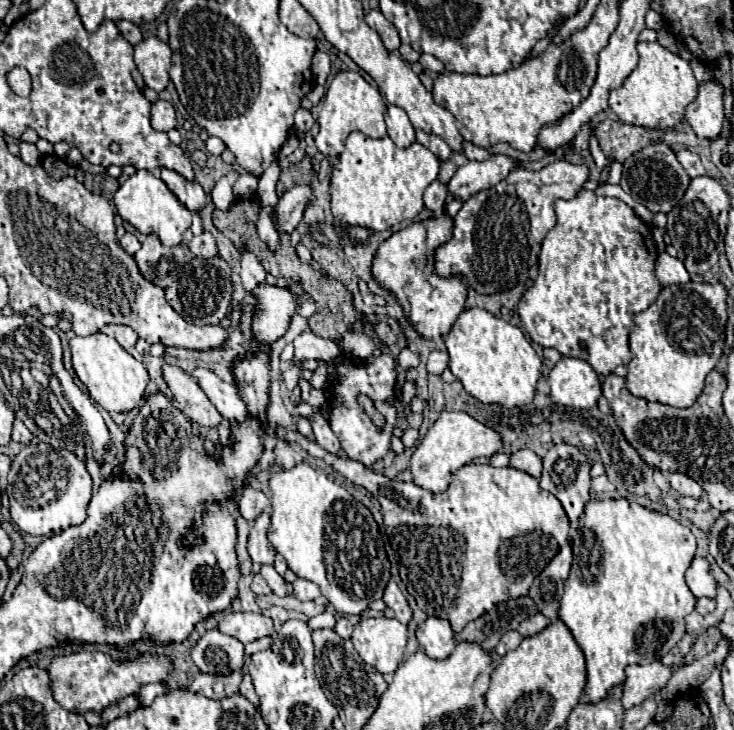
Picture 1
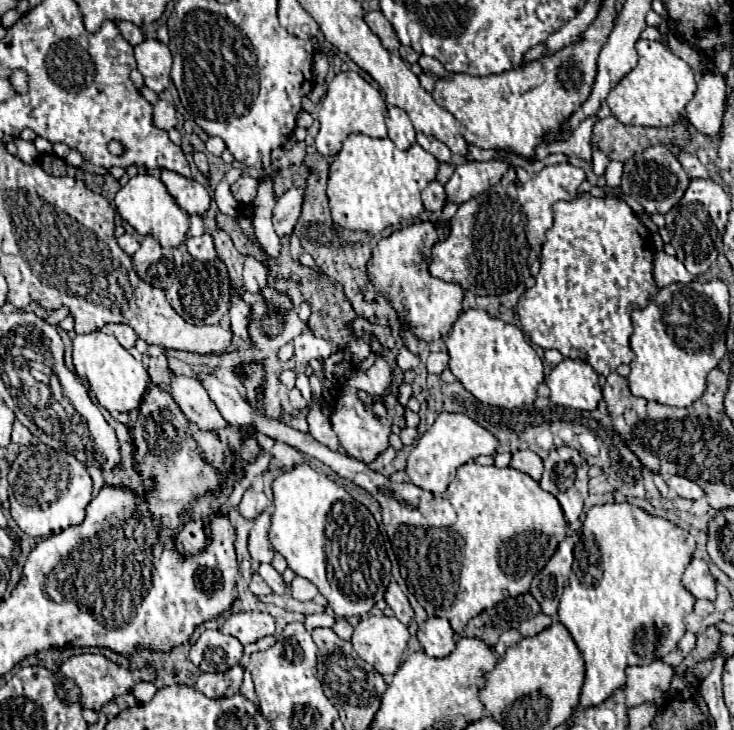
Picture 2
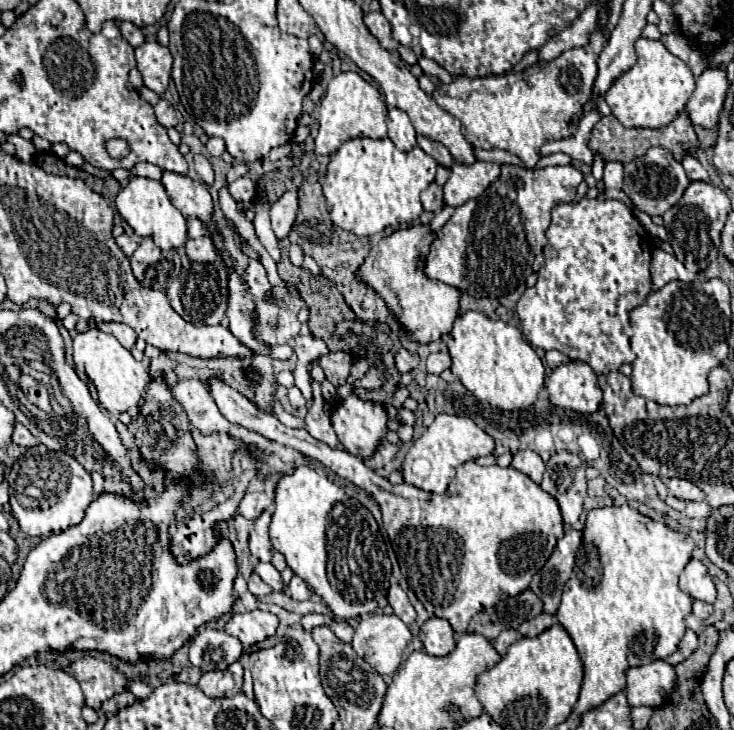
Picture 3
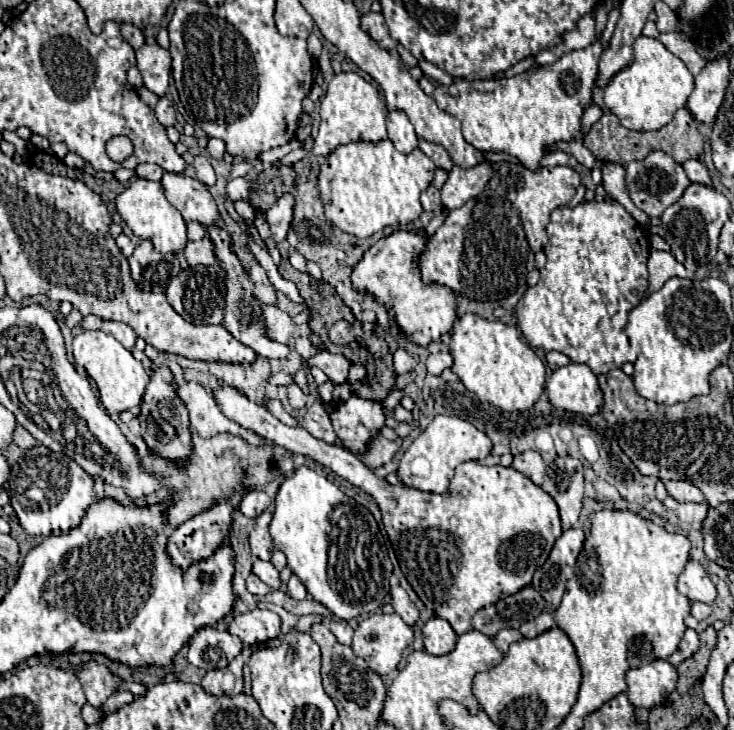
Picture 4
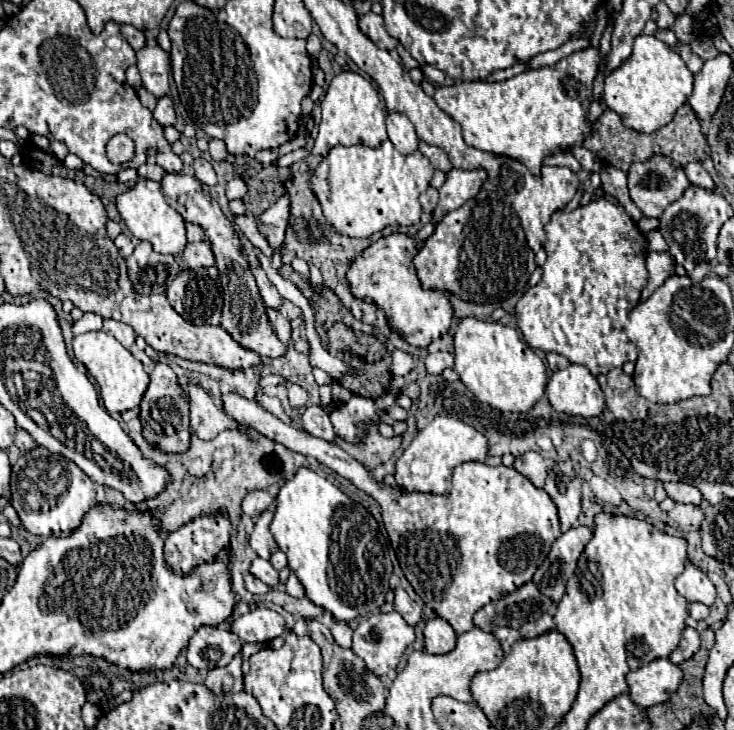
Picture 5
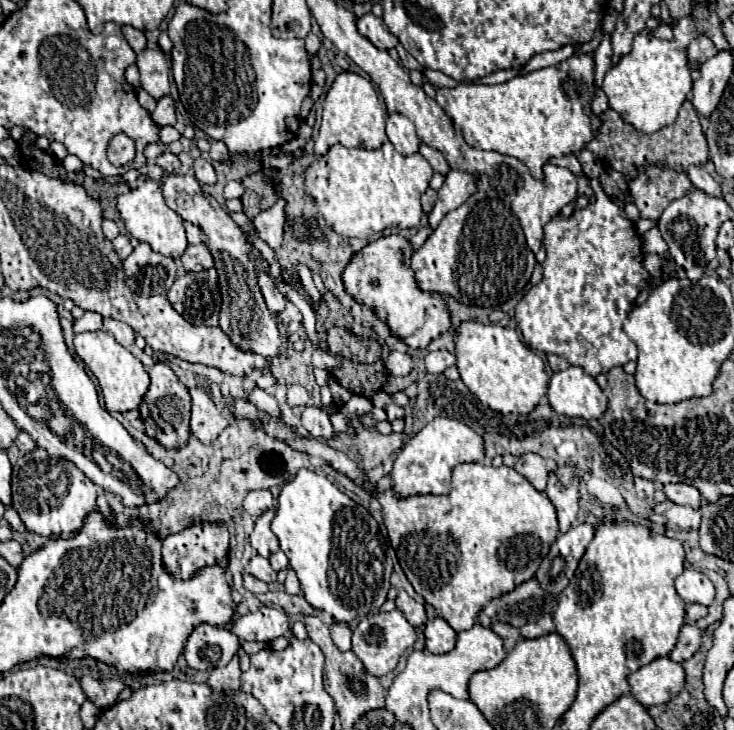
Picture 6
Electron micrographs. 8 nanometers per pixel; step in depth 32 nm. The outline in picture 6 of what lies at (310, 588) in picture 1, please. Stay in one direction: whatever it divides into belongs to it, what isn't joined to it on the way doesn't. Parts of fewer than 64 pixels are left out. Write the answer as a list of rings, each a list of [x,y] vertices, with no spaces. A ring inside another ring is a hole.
[[[292,568],[288,570],[288,578],[286,578],[286,582],[284,582],[284,588],[286,588],[286,592],[292,594],[292,596],[298,596],[298,594],[302,592],[300,582],[298,582],[298,578],[296,578],[296,574],[294,574]]]

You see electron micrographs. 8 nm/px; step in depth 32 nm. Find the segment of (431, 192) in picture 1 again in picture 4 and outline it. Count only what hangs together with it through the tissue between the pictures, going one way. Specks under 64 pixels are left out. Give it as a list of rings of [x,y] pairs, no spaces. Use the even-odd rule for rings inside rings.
[[[430,184],[424,192],[422,192],[422,206],[426,212],[440,212],[442,204],[440,204],[440,188],[436,188],[434,184]]]

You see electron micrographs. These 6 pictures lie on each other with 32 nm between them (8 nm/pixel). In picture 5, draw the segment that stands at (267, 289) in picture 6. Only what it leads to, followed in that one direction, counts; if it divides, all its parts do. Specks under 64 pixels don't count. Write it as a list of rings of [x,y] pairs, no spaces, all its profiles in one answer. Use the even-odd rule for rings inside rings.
[[[254,268],[252,274],[254,274],[256,286],[258,286],[258,292],[260,292],[260,298],[264,300],[264,304],[270,306],[270,308],[280,308],[282,298],[280,298],[280,294],[278,294],[278,290],[270,284],[266,272],[264,272],[262,268]]]

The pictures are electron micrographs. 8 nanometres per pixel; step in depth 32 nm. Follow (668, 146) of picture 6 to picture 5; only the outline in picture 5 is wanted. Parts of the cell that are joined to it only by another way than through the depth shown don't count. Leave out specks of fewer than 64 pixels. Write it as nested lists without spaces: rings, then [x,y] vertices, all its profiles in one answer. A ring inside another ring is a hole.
[[[684,104],[672,124],[666,124],[664,128],[660,128],[658,132],[652,134],[644,134],[644,132],[636,132],[632,128],[622,126],[620,118],[616,112],[606,110],[594,124],[588,140],[584,140],[584,148],[588,148],[590,152],[596,154],[596,158],[600,158],[604,164],[612,164],[620,170],[628,170],[628,166],[632,162],[644,162],[648,160],[652,154],[664,154],[668,158],[672,158],[674,166],[684,168],[688,162],[702,162],[706,158],[706,138],[700,132],[700,122],[696,118],[696,114],[692,112],[692,108],[688,104]]]

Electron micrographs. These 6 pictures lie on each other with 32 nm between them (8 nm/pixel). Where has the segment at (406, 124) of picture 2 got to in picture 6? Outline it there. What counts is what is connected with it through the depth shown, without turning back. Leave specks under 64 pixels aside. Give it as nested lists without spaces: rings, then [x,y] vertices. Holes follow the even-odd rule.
[[[390,114],[388,120],[386,120],[386,134],[388,134],[388,140],[394,144],[394,148],[408,156],[408,154],[414,154],[418,152],[418,136],[416,136],[416,130],[414,130],[414,124],[404,116],[404,114]]]

